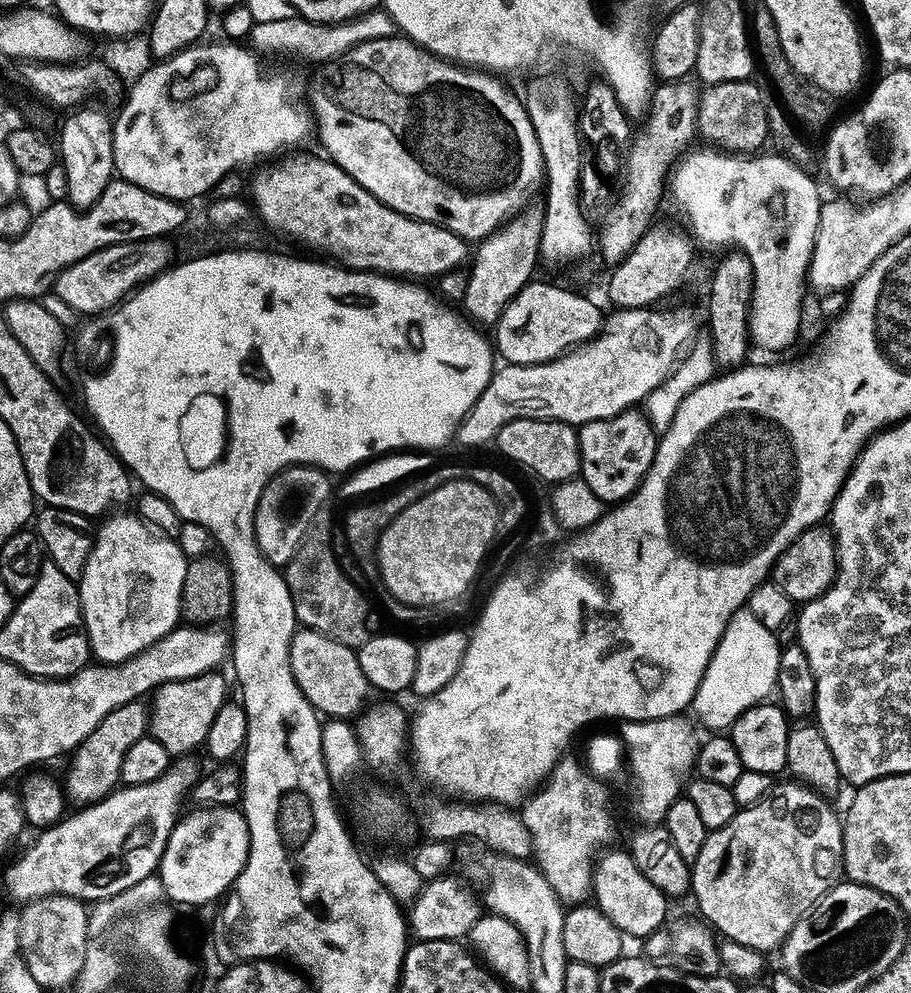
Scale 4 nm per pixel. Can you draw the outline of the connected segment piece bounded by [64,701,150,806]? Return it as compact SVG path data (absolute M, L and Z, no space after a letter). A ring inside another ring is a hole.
M143 701L128 703L108 715L86 742L73 755L72 766L64 779L65 795L76 806L89 806L102 801L121 783L122 763L130 747L150 730L150 710Z

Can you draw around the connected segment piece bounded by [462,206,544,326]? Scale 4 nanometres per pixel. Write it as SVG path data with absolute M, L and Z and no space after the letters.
M536 206L529 212L521 211L513 215L500 231L489 236L487 240L475 249L476 265L472 268L472 277L466 280L467 292L462 308L477 325L495 326L500 322L500 315L506 310L510 301L523 290L526 285L533 283L536 263L541 263L540 243L544 229L544 209Z

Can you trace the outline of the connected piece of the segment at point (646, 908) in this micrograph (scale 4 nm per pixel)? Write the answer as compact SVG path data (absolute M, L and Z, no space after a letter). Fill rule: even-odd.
M624 851L607 854L597 861L594 868L593 895L594 900L597 900L596 906L629 939L648 939L667 925L669 897L647 881L634 863L631 853Z

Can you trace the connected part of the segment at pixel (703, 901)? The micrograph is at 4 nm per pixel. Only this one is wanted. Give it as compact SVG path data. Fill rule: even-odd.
M787 782L788 784L777 783L773 787L769 796L762 802L758 802L753 808L740 810L733 821L728 826L722 827L717 832L709 832L706 838L706 846L702 854L698 854L695 864L692 865L692 890L691 895L696 896L696 904L700 907L700 912L705 921L723 939L733 940L750 950L763 954L783 949L784 944L790 938L792 931L798 926L800 920L804 919L813 908L819 904L820 900L831 888L835 888L841 883L844 876L844 821L841 813L836 813L834 809L827 808L825 801L817 793L809 790L799 782Z

